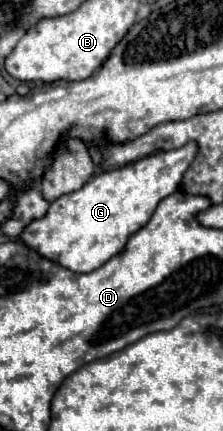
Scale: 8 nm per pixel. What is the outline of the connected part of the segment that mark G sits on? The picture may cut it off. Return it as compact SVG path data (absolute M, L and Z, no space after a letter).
M188 142L182 148L156 152L126 166L104 170L92 176L80 190L54 200L46 216L32 220L20 238L38 254L72 272L92 272L122 252L128 238L150 220L158 202L178 190L196 152L198 144Z

